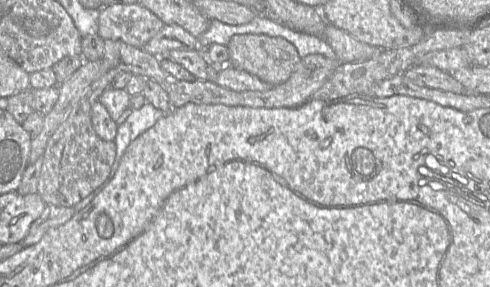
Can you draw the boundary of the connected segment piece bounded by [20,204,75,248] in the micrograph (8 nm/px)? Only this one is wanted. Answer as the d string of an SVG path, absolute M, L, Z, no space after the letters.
M46 204L42 214L32 223L28 234L20 242L22 247L38 243L49 229L66 223L74 215L73 206L64 207Z

